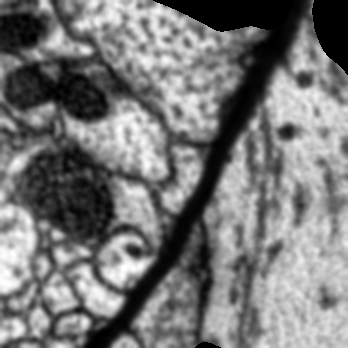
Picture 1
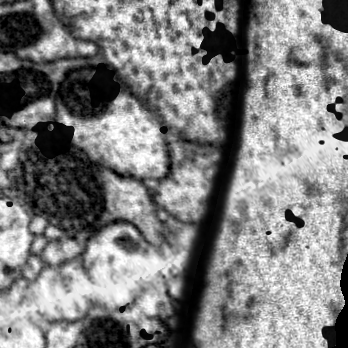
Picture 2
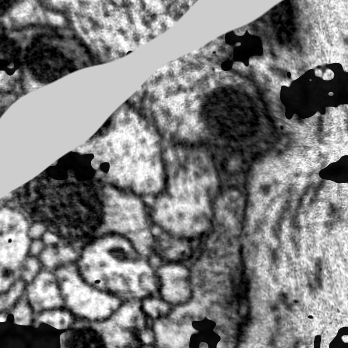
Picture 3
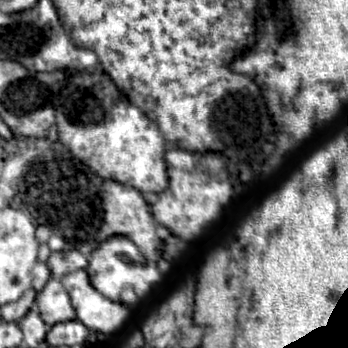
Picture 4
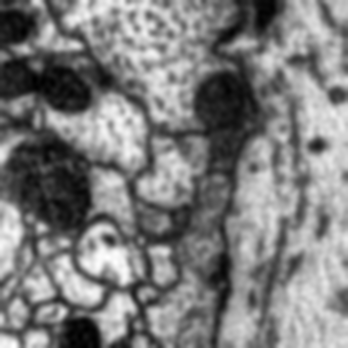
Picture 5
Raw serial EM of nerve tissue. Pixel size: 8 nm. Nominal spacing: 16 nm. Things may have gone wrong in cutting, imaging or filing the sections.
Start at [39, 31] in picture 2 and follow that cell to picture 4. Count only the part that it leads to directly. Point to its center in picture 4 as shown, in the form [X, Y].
[37, 40]

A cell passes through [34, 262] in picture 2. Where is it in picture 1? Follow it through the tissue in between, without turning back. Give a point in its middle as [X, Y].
[43, 266]

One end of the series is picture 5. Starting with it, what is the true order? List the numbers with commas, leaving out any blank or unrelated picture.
5, 1, 4, 3, 2

